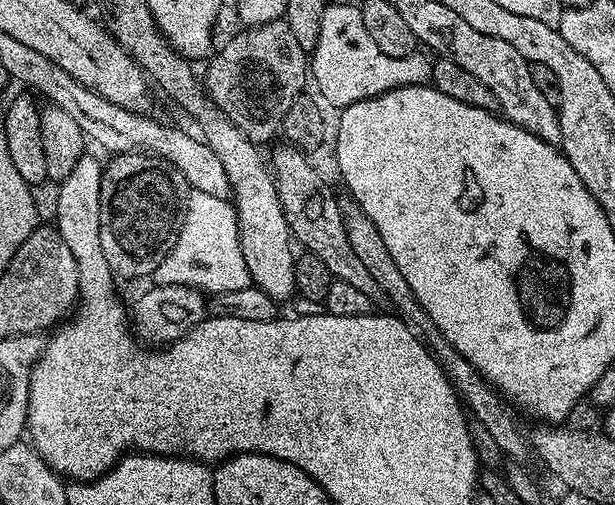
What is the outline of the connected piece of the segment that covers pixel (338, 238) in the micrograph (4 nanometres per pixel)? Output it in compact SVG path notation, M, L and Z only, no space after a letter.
M285 146L286 148L278 148L274 152L274 160L272 156L272 171L274 180L276 181L276 190L280 194L280 202L284 206L284 214L286 221L290 227L291 237L299 245L302 244L307 253L316 258L320 258L320 262L324 262L324 266L328 266L328 270L336 280L349 282L351 286L356 286L364 294L368 294L368 298L372 302L378 302L383 299L380 285L376 283L376 278L368 274L367 267L360 262L360 258L356 256L352 246L349 244L348 234L345 230L344 208L338 205L338 200L334 197L334 192L328 185L322 181L322 176L316 169L310 165L311 157L307 153L301 152L299 148L293 146Z

